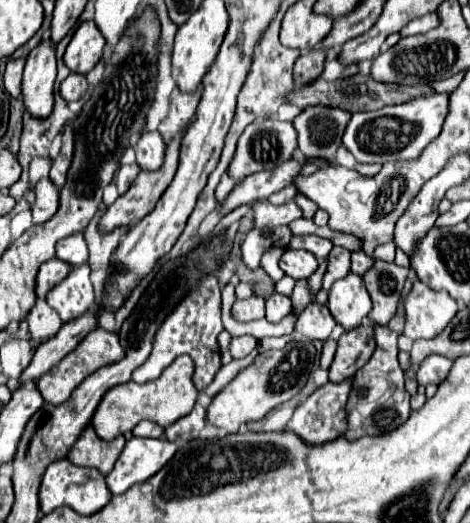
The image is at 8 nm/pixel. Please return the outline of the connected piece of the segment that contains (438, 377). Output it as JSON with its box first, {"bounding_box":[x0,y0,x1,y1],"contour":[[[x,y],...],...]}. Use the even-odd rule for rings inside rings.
{"bounding_box":[417,356,453,386],"contour":[[[429,356],[423,360],[419,372],[417,372],[417,380],[419,384],[427,386],[427,384],[441,384],[447,380],[449,370],[453,366],[453,360],[443,358],[443,356]]]}

